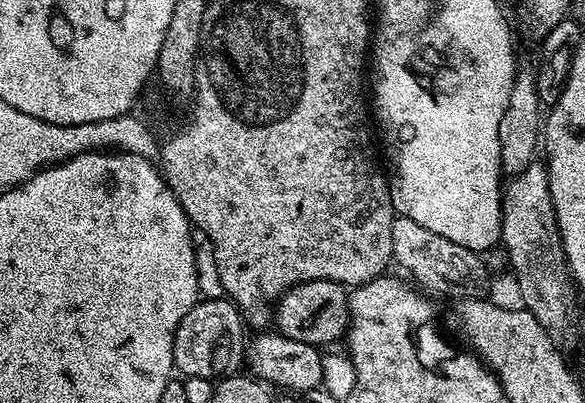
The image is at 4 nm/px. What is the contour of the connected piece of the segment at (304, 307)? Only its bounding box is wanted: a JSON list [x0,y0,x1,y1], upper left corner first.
[274,281,350,347]

